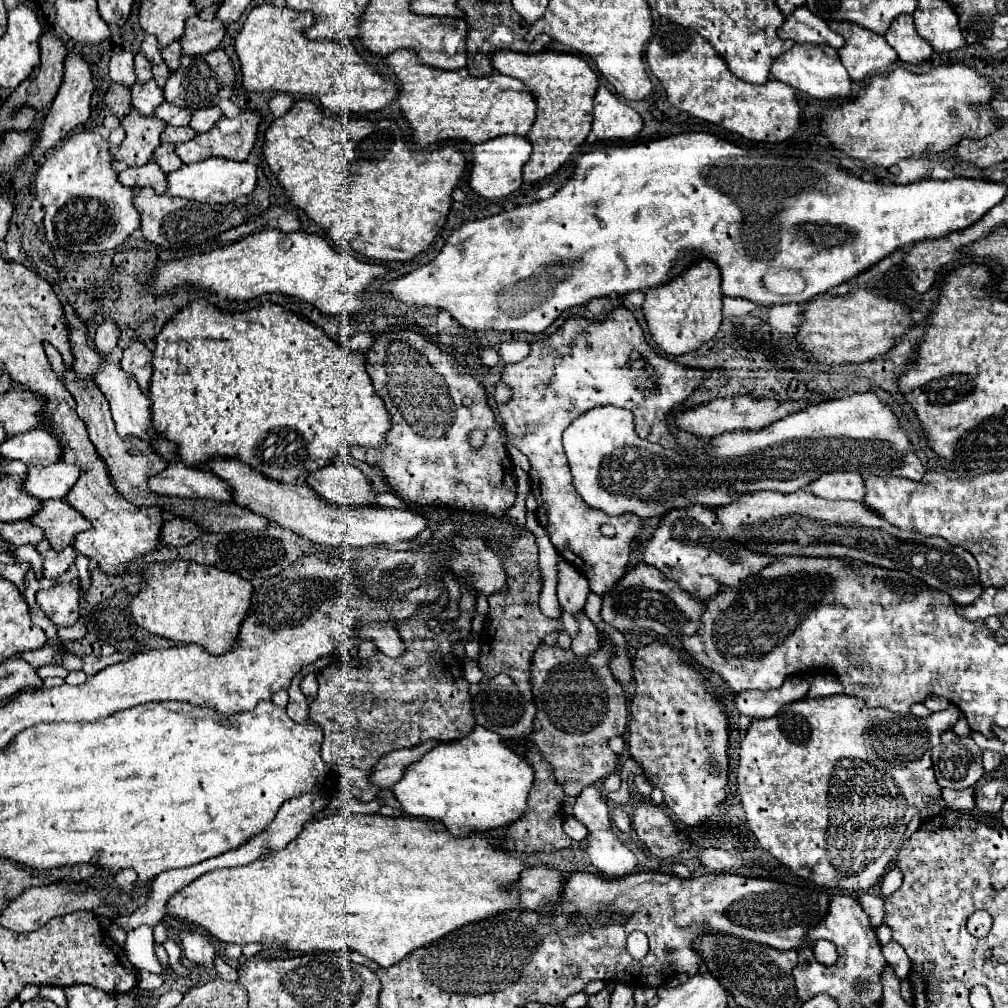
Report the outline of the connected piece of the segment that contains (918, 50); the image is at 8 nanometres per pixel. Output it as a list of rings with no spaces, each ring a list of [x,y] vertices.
[[[911,15],[897,17],[891,23],[885,39],[897,51],[901,61],[907,61],[913,65],[929,59],[933,53],[933,47],[929,47],[929,43],[925,43],[925,39],[921,39],[921,35],[917,35]]]

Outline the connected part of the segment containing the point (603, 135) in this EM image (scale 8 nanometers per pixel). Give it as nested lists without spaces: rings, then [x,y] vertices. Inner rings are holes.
[[[599,87],[593,103],[593,133],[597,139],[631,139],[643,129],[641,115],[607,87]]]

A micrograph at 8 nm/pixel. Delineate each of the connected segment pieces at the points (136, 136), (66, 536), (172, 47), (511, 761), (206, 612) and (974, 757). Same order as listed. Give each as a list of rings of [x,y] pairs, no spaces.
[[[131,107],[121,125],[127,135],[119,147],[117,159],[125,161],[129,167],[145,165],[155,147],[161,145],[161,131],[167,127],[167,123],[157,117],[143,117],[135,107]]]
[[[63,499],[45,501],[41,511],[35,517],[31,517],[35,525],[45,529],[45,537],[57,551],[71,545],[77,533],[89,529],[89,521],[79,511],[73,511],[67,505],[69,503],[65,503]]]
[[[173,41],[163,49],[163,59],[169,67],[169,71],[177,71],[181,63],[181,41]]]
[[[475,725],[463,739],[441,743],[425,753],[419,763],[407,767],[393,793],[407,815],[443,821],[453,835],[465,835],[467,831],[499,829],[517,821],[527,807],[531,787],[533,769],[525,763],[525,757],[505,745],[497,733]]]
[[[189,561],[155,563],[145,569],[147,585],[129,601],[137,625],[177,643],[195,643],[213,655],[239,643],[239,627],[249,617],[253,587],[239,575]]]
[[[947,731],[933,749],[933,769],[939,787],[967,789],[983,777],[981,749],[971,737],[957,737]]]

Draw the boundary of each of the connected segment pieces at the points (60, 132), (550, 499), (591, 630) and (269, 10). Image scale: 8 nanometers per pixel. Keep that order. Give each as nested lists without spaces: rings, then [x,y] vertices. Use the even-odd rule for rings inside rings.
[[[67,55],[65,59],[65,77],[63,77],[63,85],[53,101],[53,109],[45,115],[43,123],[41,123],[41,129],[35,137],[35,145],[33,145],[33,153],[45,153],[49,151],[51,147],[59,145],[67,133],[71,129],[75,129],[77,125],[85,123],[89,119],[89,101],[91,101],[91,95],[93,95],[93,79],[91,79],[91,69],[89,65],[79,57],[79,55]]]
[[[617,307],[617,309],[609,311],[603,321],[593,321],[593,319],[585,319],[585,317],[569,317],[551,337],[547,337],[543,341],[533,341],[531,353],[523,361],[507,365],[503,375],[501,375],[501,381],[507,383],[513,389],[513,397],[507,405],[499,405],[499,417],[501,417],[503,429],[509,433],[509,441],[523,455],[527,455],[529,461],[531,461],[531,489],[533,489],[533,495],[537,499],[537,511],[535,511],[537,521],[549,533],[551,543],[555,545],[559,555],[587,577],[591,589],[597,595],[603,595],[609,587],[613,587],[613,583],[625,571],[627,561],[629,561],[629,551],[631,551],[631,541],[639,533],[643,519],[633,515],[633,513],[607,515],[605,511],[589,507],[581,499],[581,495],[577,495],[573,481],[571,481],[567,457],[563,453],[561,433],[575,417],[583,415],[585,411],[599,407],[599,405],[615,405],[615,407],[629,409],[635,415],[635,431],[641,439],[647,439],[651,443],[659,443],[665,449],[677,449],[677,439],[673,437],[673,433],[667,425],[667,415],[673,411],[673,407],[681,405],[689,395],[693,395],[697,391],[697,387],[705,381],[707,373],[709,373],[707,369],[683,367],[683,365],[677,365],[675,361],[669,361],[669,359],[657,355],[649,347],[649,343],[645,341],[645,335],[643,335],[641,325],[637,323],[635,315],[625,307]],[[633,351],[637,351],[645,359],[647,367],[651,369],[651,373],[653,373],[651,379],[655,383],[653,391],[639,391],[637,387],[629,385],[629,381],[625,379],[623,369],[625,369],[629,355]],[[603,523],[615,525],[617,535],[605,537],[599,531],[599,527]]]
[[[577,611],[575,621],[579,623],[579,633],[573,637],[571,649],[575,655],[589,655],[595,653],[599,643],[597,643],[597,627],[593,625],[593,621],[587,617],[585,611]]]
[[[271,3],[255,7],[247,21],[243,23],[241,33],[237,35],[235,49],[241,61],[243,87],[247,91],[285,91],[285,93],[307,93],[315,95],[329,111],[335,113],[369,113],[379,111],[389,105],[397,95],[397,85],[385,79],[375,71],[371,63],[367,63],[351,43],[341,41],[311,41],[305,37],[305,31],[313,27],[315,15],[301,13],[289,7],[275,7]]]

